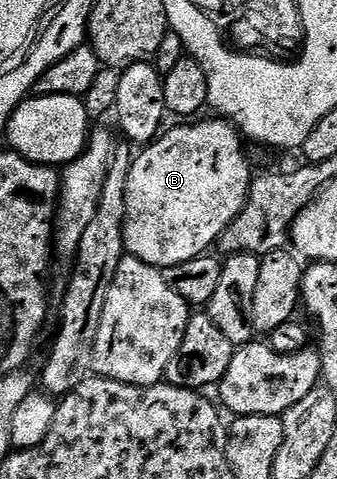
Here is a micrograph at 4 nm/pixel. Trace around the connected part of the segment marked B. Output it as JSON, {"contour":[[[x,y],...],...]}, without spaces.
{"contour":[[[213,118],[182,122],[171,132],[163,131],[130,161],[126,191],[126,251],[140,262],[154,268],[171,268],[180,262],[209,253],[218,243],[224,229],[238,217],[250,196],[250,160],[242,149],[244,137],[229,120]]]}

